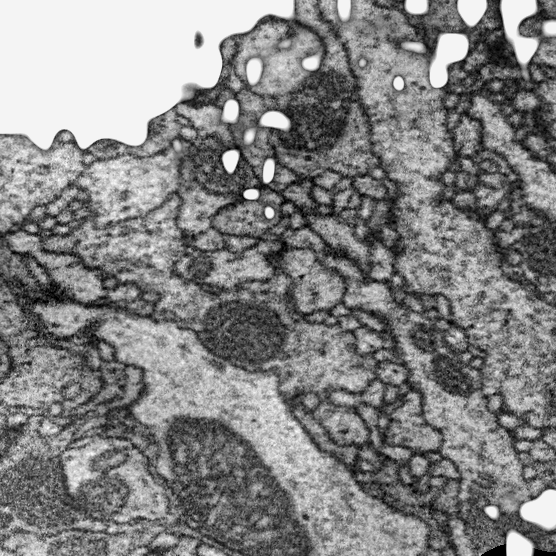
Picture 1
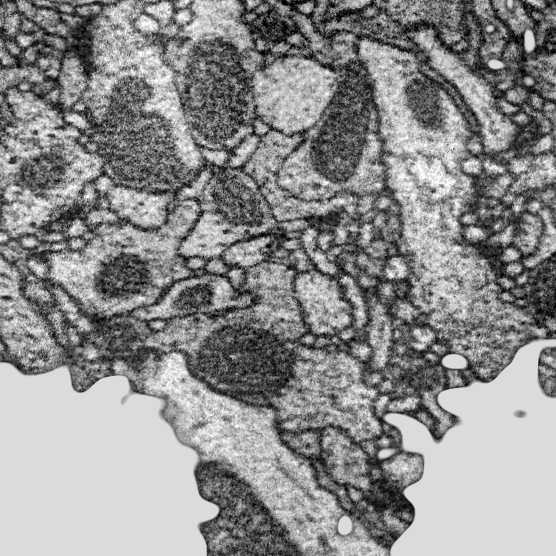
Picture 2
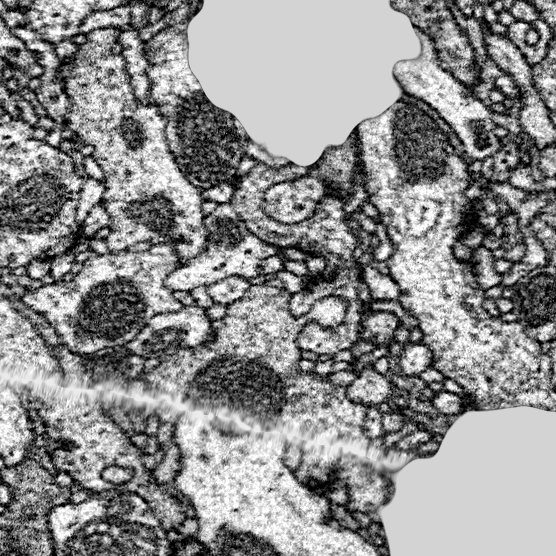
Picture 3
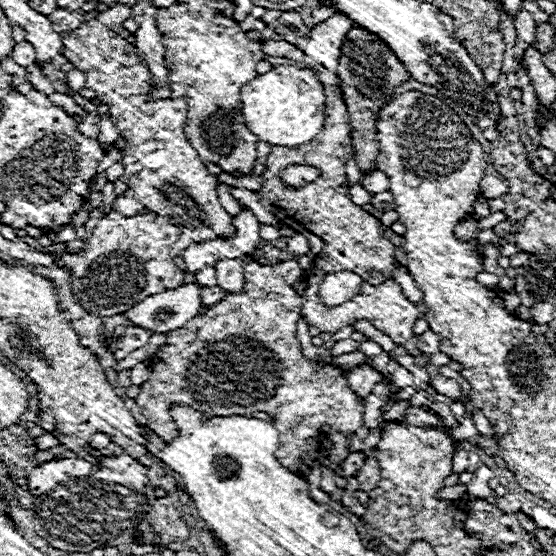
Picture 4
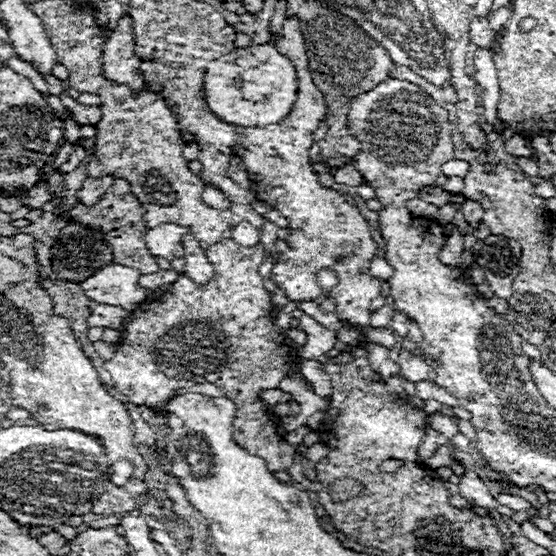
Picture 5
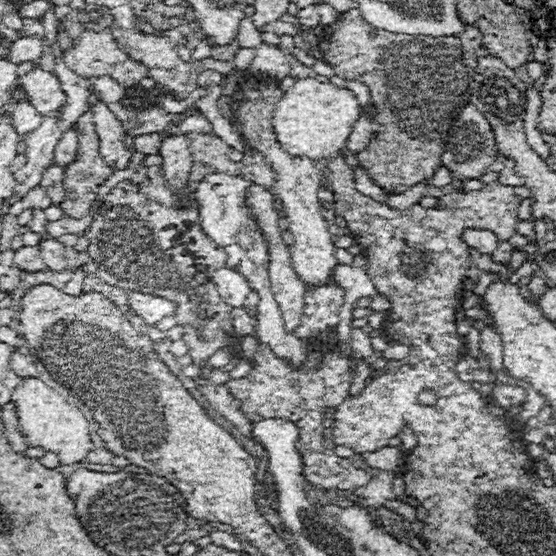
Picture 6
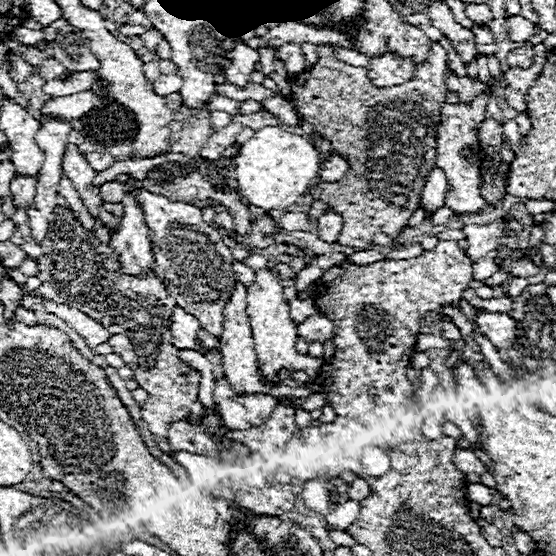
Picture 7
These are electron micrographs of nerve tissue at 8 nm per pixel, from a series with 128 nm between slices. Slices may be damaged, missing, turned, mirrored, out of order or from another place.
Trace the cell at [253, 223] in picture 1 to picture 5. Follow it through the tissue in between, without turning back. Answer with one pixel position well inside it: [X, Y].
[198, 267]

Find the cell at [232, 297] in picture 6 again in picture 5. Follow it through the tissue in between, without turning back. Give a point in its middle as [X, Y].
[166, 241]

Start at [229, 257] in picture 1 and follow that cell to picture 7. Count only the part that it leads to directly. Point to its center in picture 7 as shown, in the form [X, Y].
[94, 333]

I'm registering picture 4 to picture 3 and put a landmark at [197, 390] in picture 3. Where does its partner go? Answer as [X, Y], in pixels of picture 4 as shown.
[202, 360]

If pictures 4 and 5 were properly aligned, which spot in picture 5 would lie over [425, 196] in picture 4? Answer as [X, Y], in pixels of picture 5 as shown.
[394, 172]

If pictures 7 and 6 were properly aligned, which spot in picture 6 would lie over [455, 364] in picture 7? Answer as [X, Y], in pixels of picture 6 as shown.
[507, 303]

